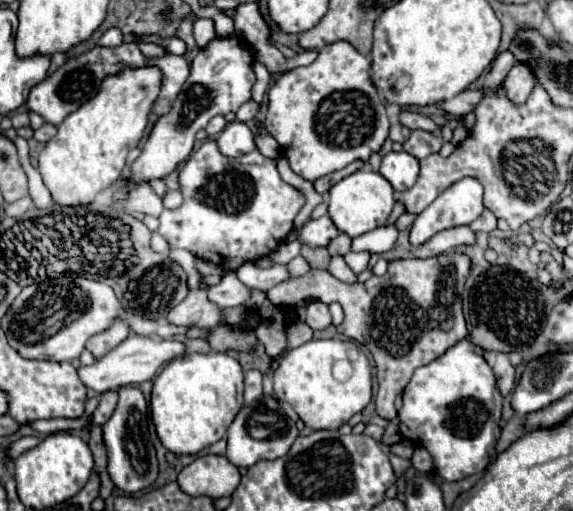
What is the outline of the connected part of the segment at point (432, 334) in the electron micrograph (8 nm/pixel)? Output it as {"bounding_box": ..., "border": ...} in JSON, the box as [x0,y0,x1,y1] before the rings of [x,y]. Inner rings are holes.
{"bounding_box":[268,253,470,419],"border":[[[444,253],[440,257],[432,257],[432,259],[402,259],[402,261],[392,261],[388,265],[388,273],[382,277],[372,275],[366,283],[352,283],[346,285],[338,279],[334,279],[328,271],[322,269],[310,269],[306,275],[298,277],[298,279],[286,279],[280,285],[272,287],[268,291],[268,299],[274,305],[294,305],[298,301],[312,297],[318,297],[324,303],[330,301],[338,301],[344,309],[344,321],[342,325],[338,325],[338,333],[342,335],[350,335],[352,339],[360,341],[362,345],[368,347],[368,351],[372,353],[374,361],[376,361],[376,377],[378,377],[378,395],[376,395],[376,411],[380,417],[392,419],[396,417],[396,409],[394,409],[394,399],[396,395],[400,395],[404,391],[404,387],[408,385],[412,373],[422,367],[432,363],[434,359],[438,359],[448,347],[456,345],[458,341],[462,341],[468,335],[466,329],[466,321],[462,315],[462,289],[466,283],[466,277],[470,273],[470,259],[460,253]]]}

